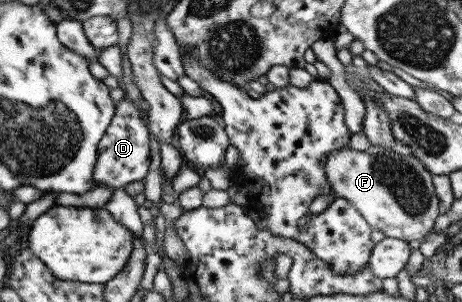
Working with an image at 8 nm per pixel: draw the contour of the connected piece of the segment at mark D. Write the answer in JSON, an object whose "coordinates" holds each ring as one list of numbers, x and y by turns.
{"coordinates":[[123,98,115,105,115,116,111,119,97,149,97,163,93,171,95,185,113,189,123,188,133,181,144,180,150,164,150,133,147,119,141,118,139,110,130,99]]}

